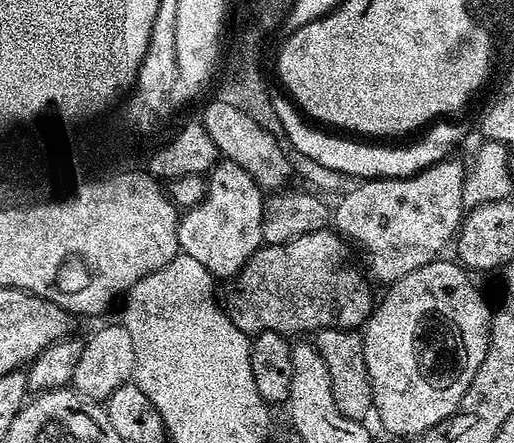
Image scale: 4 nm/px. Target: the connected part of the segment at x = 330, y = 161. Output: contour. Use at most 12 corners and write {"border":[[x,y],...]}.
{"border":[[284,94],[271,105],[306,161],[358,180],[442,163],[469,134],[443,120],[407,146],[317,130]]}

